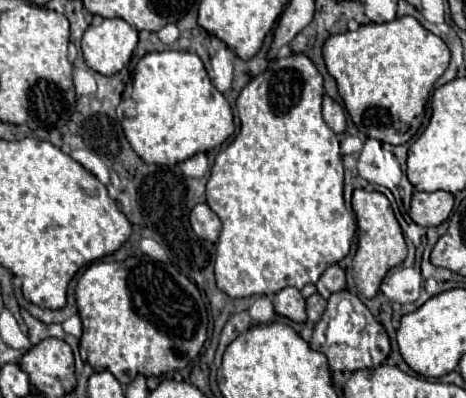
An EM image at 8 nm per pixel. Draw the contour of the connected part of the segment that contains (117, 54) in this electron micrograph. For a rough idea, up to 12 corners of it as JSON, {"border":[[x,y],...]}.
{"border":[[124,19],[90,25],[86,65],[114,75],[128,65],[138,31]]}

